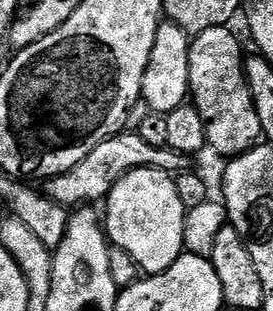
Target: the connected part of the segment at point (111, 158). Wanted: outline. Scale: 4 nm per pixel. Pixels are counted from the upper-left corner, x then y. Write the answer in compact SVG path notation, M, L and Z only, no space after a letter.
M122 132L112 134L110 138L103 140L103 144L99 144L88 156L79 160L75 168L48 179L44 183L43 190L60 206L80 208L86 204L97 204L97 201L100 203L108 199L117 181L133 170L150 166L153 170L166 170L168 174L176 175L186 169L185 162L187 162L186 155L175 152L169 146L155 148L135 132Z

